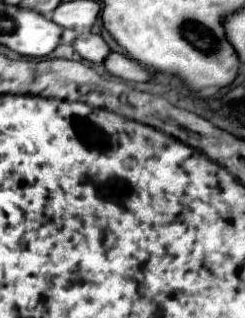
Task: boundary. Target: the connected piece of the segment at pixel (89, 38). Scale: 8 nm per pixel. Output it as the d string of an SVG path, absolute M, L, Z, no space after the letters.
M83 33L75 39L73 43L75 51L87 59L87 61L93 61L93 63L101 63L107 55L109 55L109 47L107 43L99 37L99 35L93 35L93 33Z

